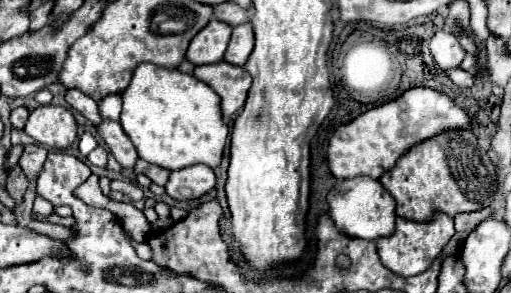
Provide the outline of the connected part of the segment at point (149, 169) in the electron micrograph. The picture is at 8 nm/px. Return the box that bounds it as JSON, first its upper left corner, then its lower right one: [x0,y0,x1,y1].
[133,160,169,186]

